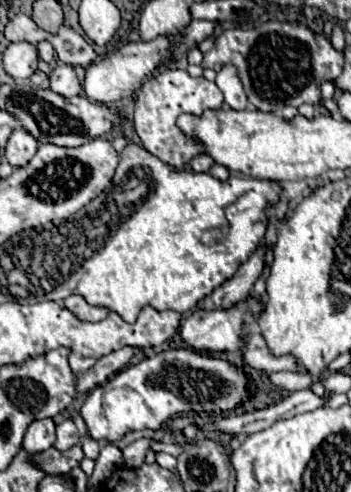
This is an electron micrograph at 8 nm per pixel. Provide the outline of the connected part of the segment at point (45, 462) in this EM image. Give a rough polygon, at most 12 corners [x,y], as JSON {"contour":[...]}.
{"contour":[[80,445],[32,455],[46,475],[62,475],[84,459]]}

